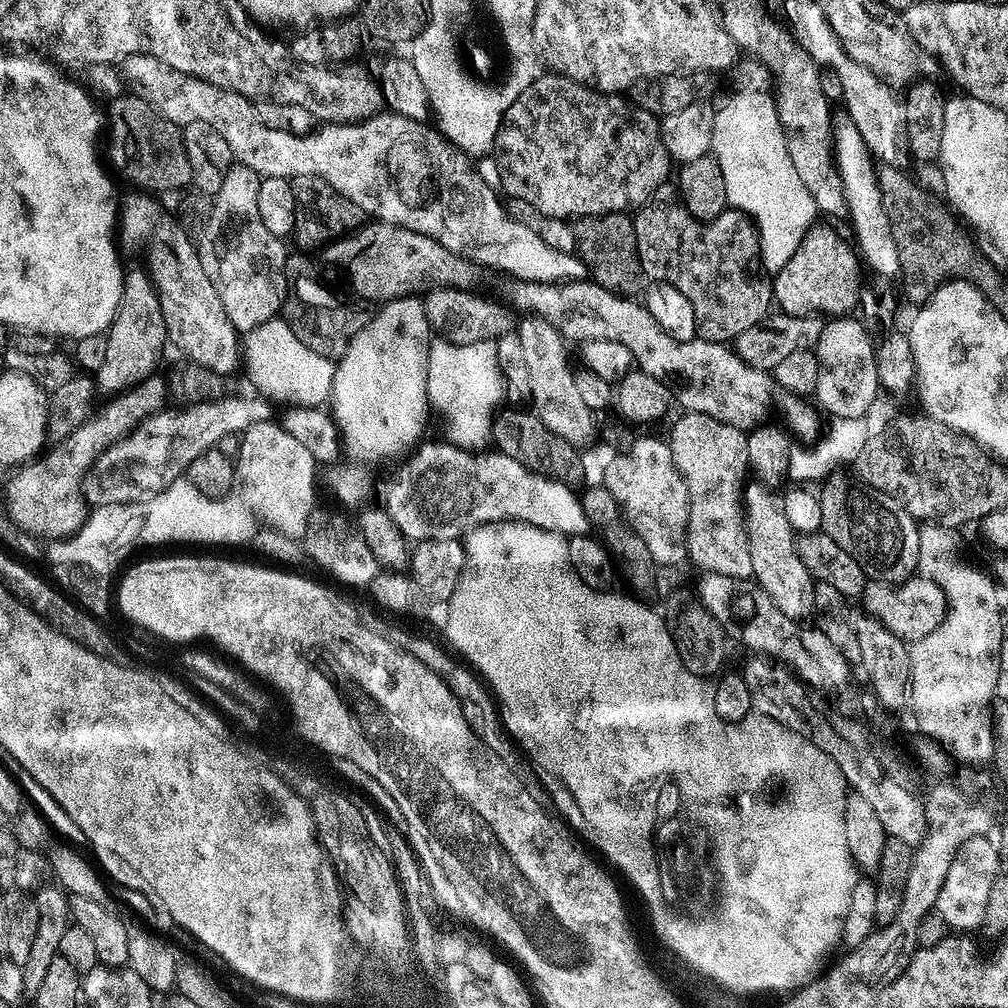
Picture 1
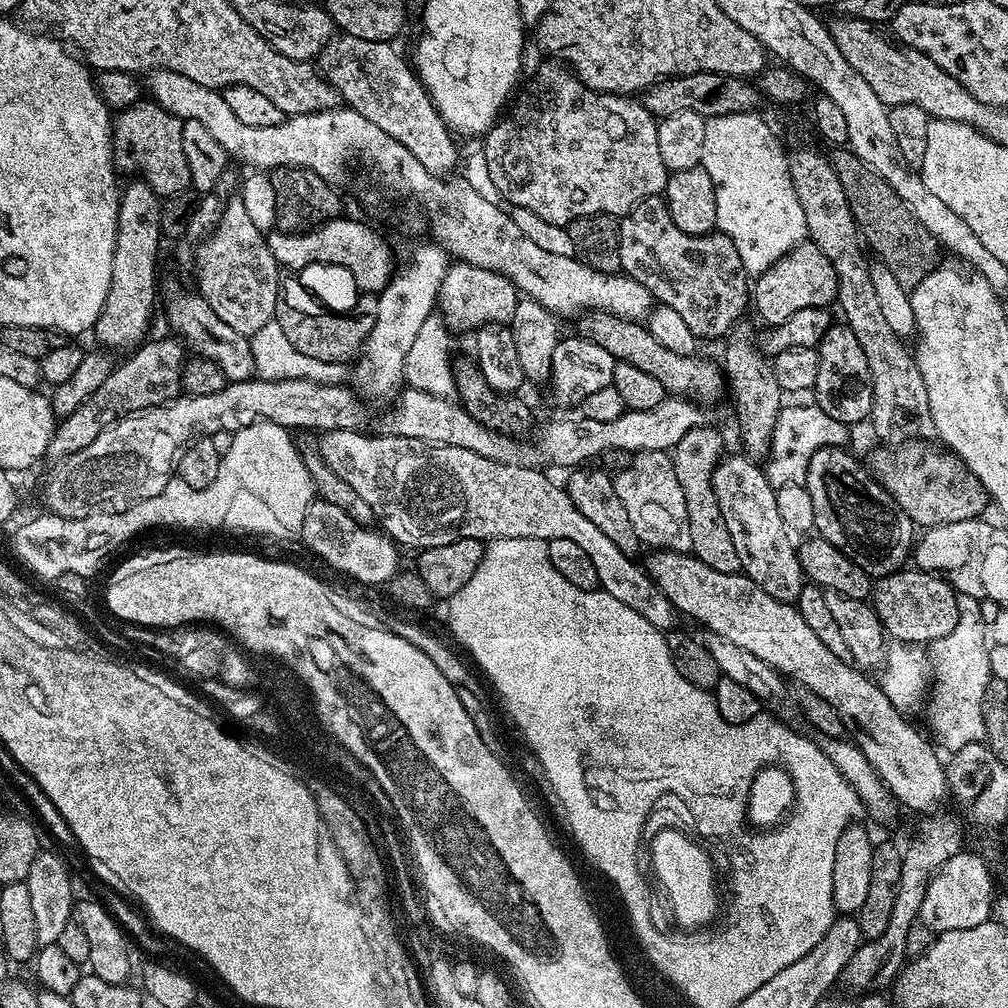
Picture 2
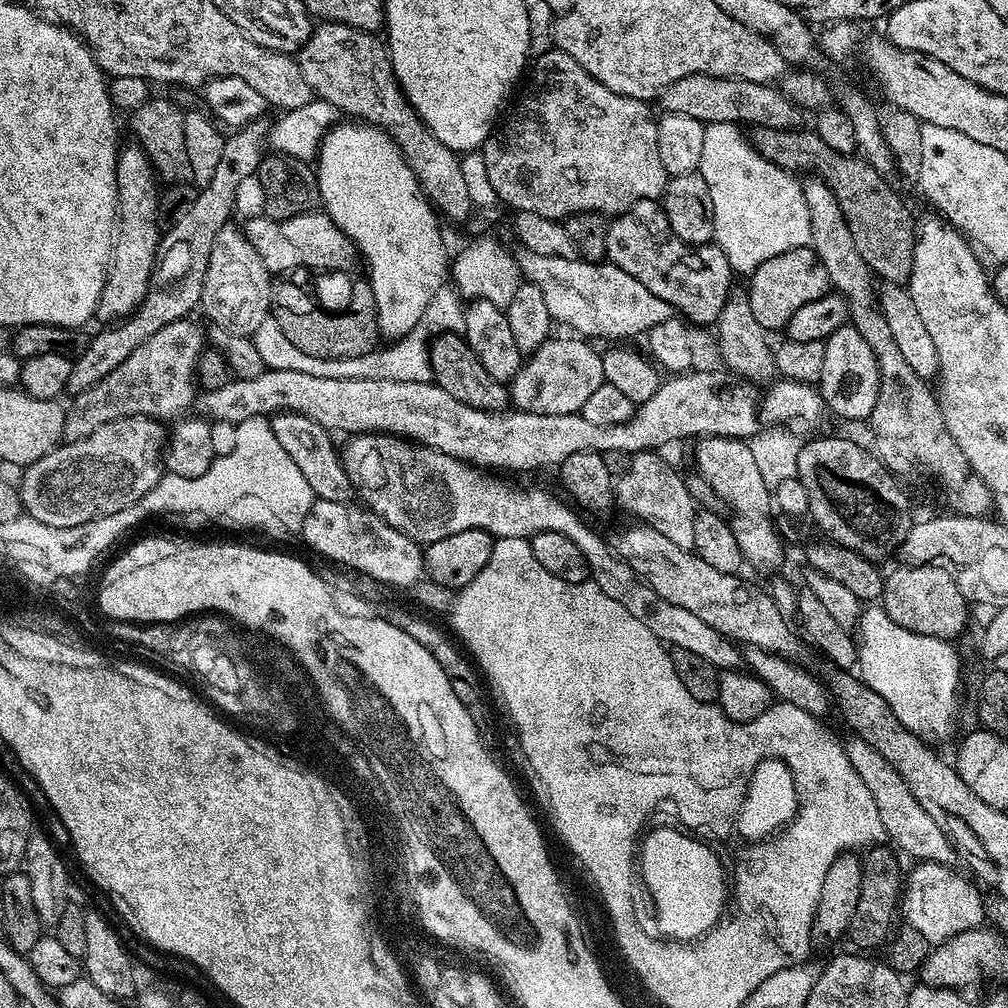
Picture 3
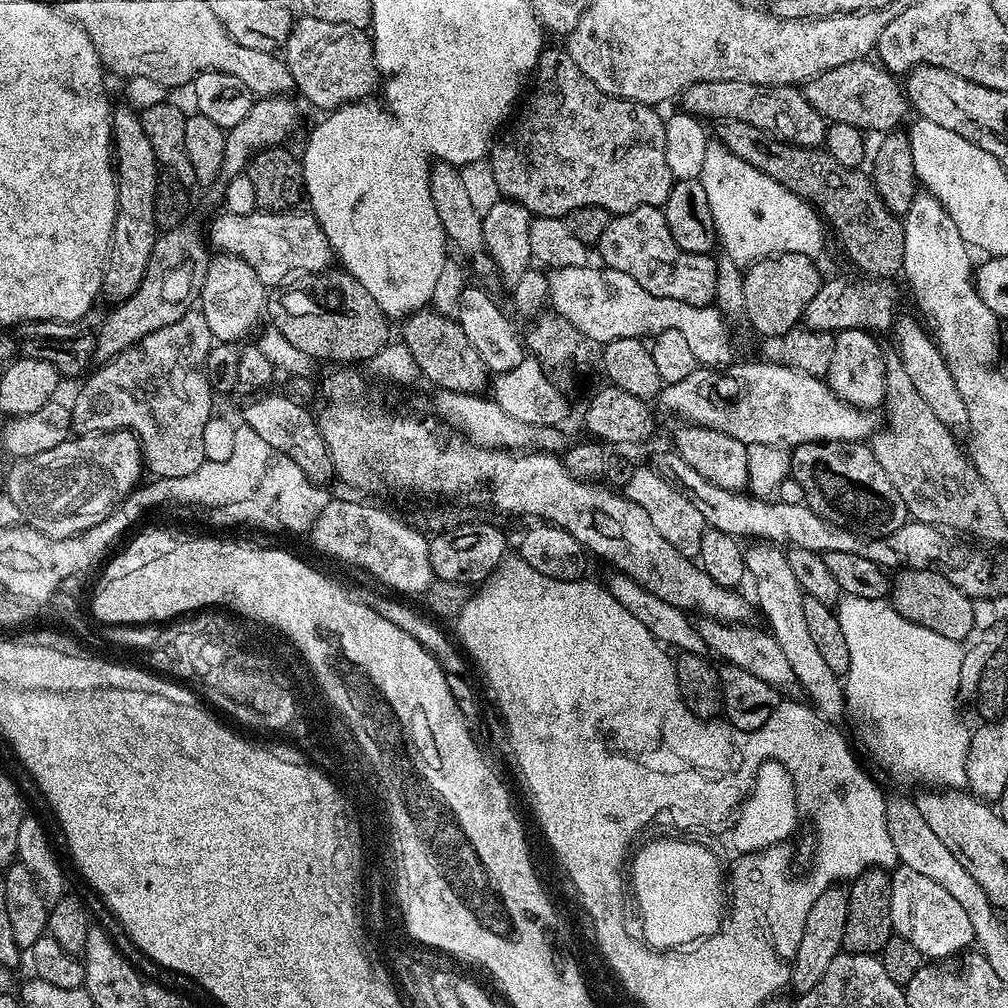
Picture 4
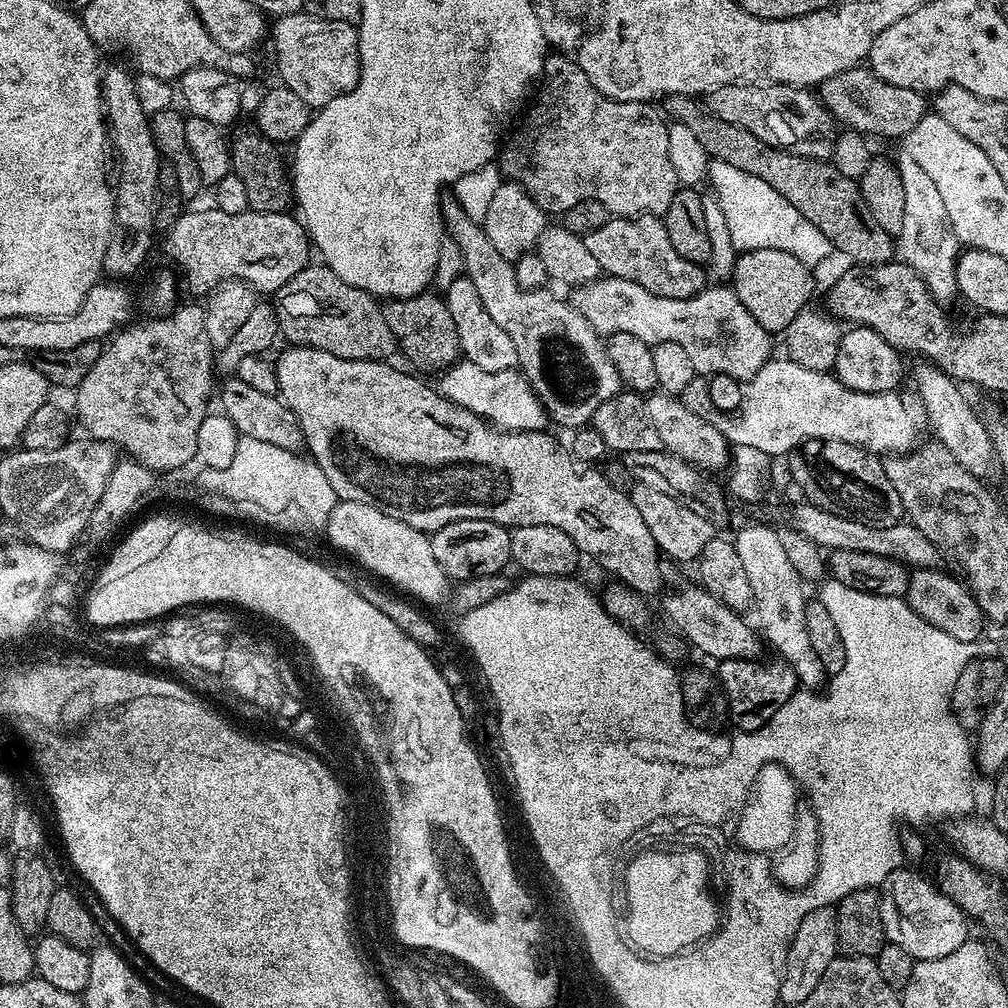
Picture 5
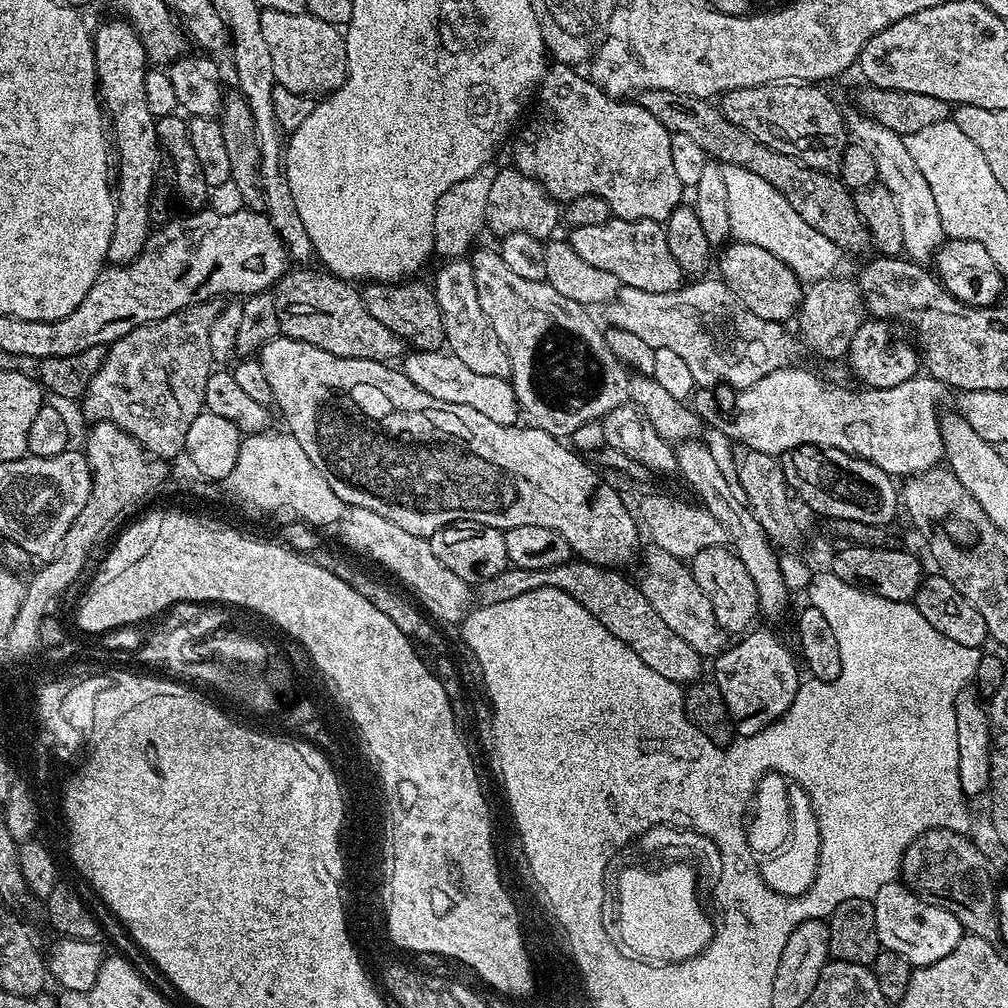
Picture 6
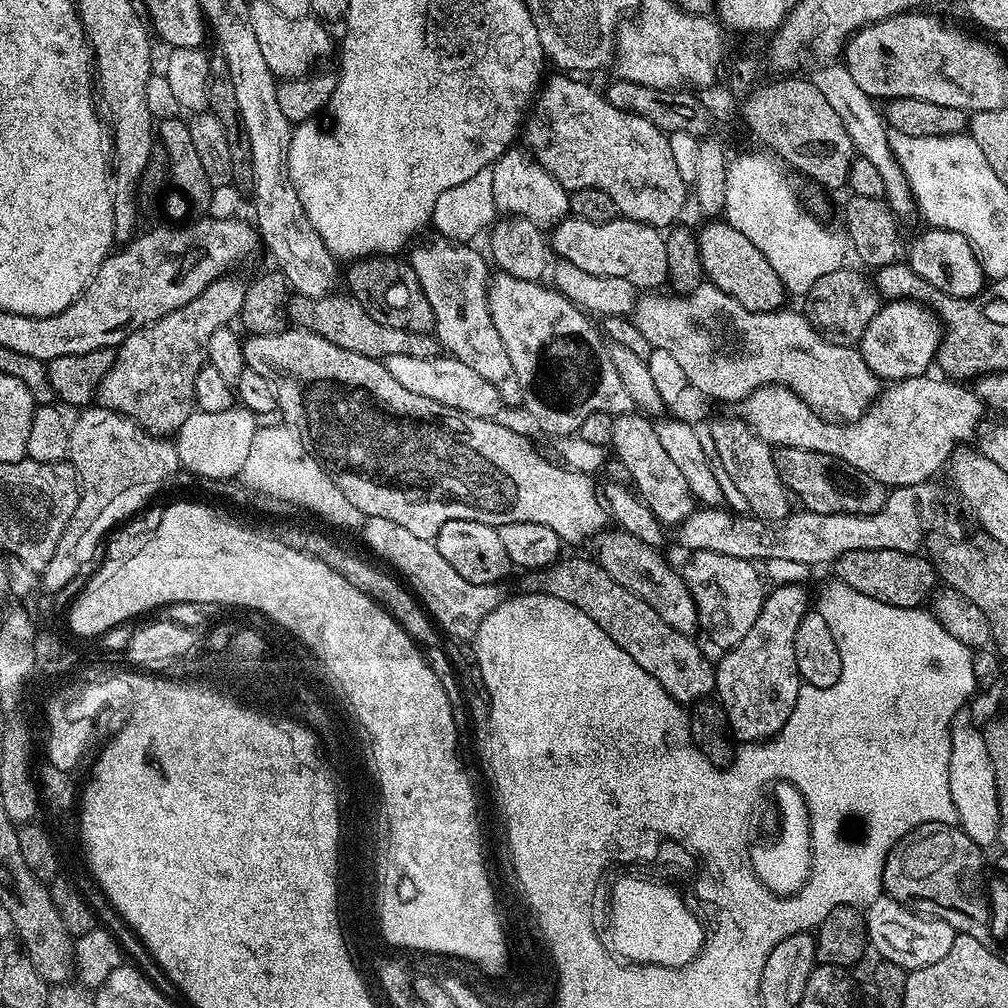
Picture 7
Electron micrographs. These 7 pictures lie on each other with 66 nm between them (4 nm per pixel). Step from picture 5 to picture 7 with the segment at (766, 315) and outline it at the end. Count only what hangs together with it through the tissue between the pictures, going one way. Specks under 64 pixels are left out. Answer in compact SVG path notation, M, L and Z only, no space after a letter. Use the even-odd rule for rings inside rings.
M708 222L698 232L698 250L702 258L705 277L730 298L737 300L751 312L774 312L785 307L786 289L783 282L774 274L774 268L766 262L762 250L726 222Z

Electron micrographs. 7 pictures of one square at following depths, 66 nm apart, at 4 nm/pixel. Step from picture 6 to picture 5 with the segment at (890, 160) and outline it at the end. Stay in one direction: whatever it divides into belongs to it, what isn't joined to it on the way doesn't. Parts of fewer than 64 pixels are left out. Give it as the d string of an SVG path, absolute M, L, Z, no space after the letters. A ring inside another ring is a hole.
M906 154L898 160L898 171L906 197L906 211L898 237L899 259L919 274L934 299L941 302L957 299L956 258L962 251L962 245L950 226L950 214L946 214L946 205L938 195L938 186L934 186L930 174L926 174L926 170L922 170L922 166Z

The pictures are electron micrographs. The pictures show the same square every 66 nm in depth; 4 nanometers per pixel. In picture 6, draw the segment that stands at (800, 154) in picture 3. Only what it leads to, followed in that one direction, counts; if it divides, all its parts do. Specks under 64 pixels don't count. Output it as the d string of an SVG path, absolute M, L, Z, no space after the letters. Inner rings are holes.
M670 90L637 92L634 100L635 103L642 106L642 110L654 114L654 118L658 118L658 122L662 122L662 126L666 126L668 132L687 134L697 146L702 146L704 153L713 161L724 166L738 166L742 170L750 170L750 174L758 174L758 178L766 178L766 182L770 182L770 186L774 186L774 190L778 190L778 194L782 194L786 198L786 202L790 202L790 206L794 206L794 210L798 210L798 218L802 218L802 222L806 222L806 226L814 226L814 230L818 230L818 234L826 234L826 238L830 238L830 242L834 242L845 253L860 252L864 247L866 249L869 247L868 231L856 209L853 193L849 192L848 187L833 173L819 172L806 166L801 160L796 160L786 154L778 154L778 150L770 150L770 146L758 142L758 138L746 134L746 130L742 130L742 126L734 126L734 122L727 120L720 113L719 107L708 100L700 100L696 96L686 94L674 94Z

